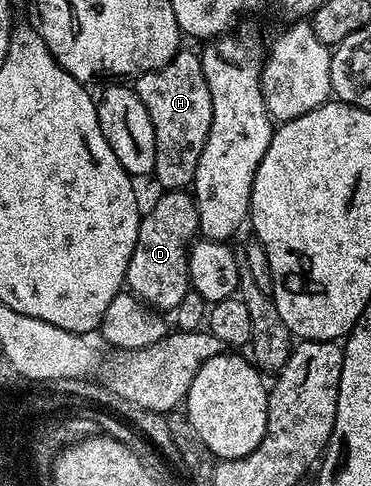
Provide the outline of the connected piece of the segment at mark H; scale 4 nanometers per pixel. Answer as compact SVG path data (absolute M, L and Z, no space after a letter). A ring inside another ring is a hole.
M182 49L167 65L154 71L142 71L136 76L135 90L139 101L147 109L151 117L151 125L155 129L155 169L153 175L165 189L185 189L192 184L195 177L195 165L199 165L199 153L203 153L203 145L207 145L207 133L211 129L211 89L207 85L207 77L203 77L201 56L195 50Z

